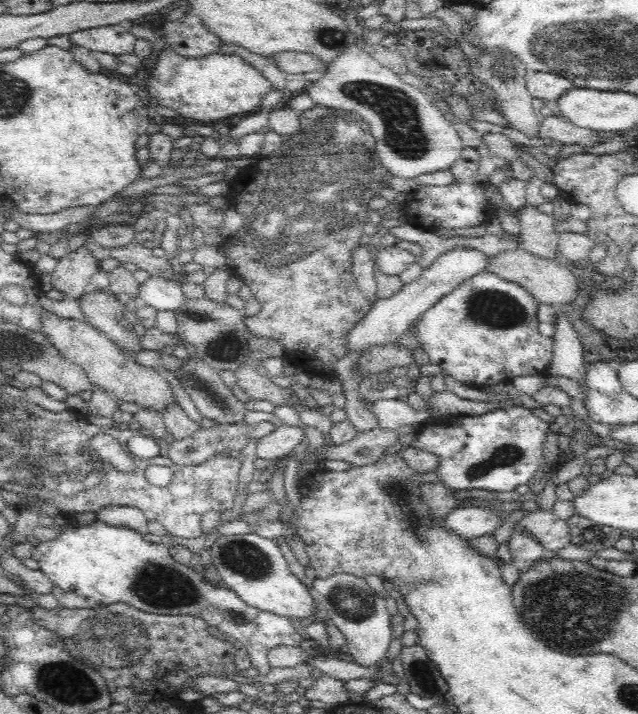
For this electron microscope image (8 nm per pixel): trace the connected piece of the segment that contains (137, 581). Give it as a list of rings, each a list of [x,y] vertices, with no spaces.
[[[98,518],[87,526],[76,526],[66,524],[57,528],[56,538],[47,542],[38,541],[32,544],[31,558],[34,559],[42,574],[45,574],[54,587],[58,587],[68,593],[75,592],[90,602],[102,602],[108,604],[128,604],[144,612],[162,614],[192,614],[201,616],[208,626],[217,626],[222,632],[239,640],[242,647],[250,655],[252,668],[259,673],[256,676],[266,676],[271,672],[271,665],[267,655],[275,646],[285,644],[286,646],[300,646],[305,638],[302,637],[290,623],[287,616],[278,616],[269,610],[260,610],[255,606],[244,603],[236,592],[230,588],[216,588],[210,586],[190,566],[182,566],[169,554],[168,547],[164,544],[151,544],[146,542],[144,536],[126,526],[108,525]]]

